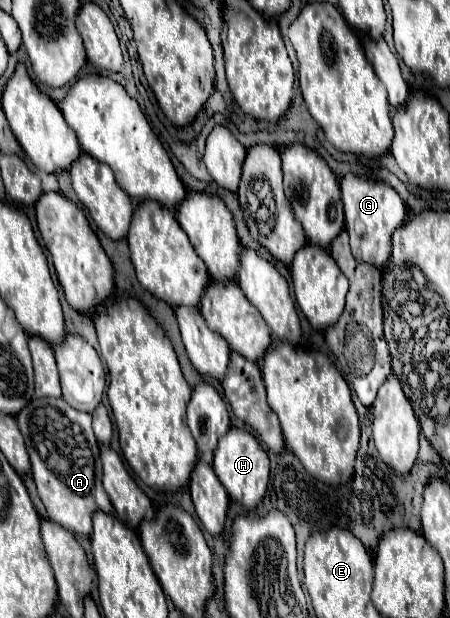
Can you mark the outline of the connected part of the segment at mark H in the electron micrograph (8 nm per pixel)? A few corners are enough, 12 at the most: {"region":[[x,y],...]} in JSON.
{"region":[[231,427],[213,467],[233,501],[259,505],[269,457],[251,431]]}

